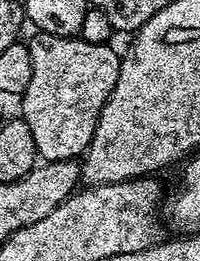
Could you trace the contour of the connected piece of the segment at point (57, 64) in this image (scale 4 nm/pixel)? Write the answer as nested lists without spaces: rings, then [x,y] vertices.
[[[40,31],[34,35],[26,41],[29,58],[33,58],[33,74],[21,97],[21,118],[29,126],[44,161],[74,160],[91,145],[99,112],[109,94],[113,94],[113,86],[117,86],[121,56],[111,49],[110,43],[94,44],[74,36]]]

